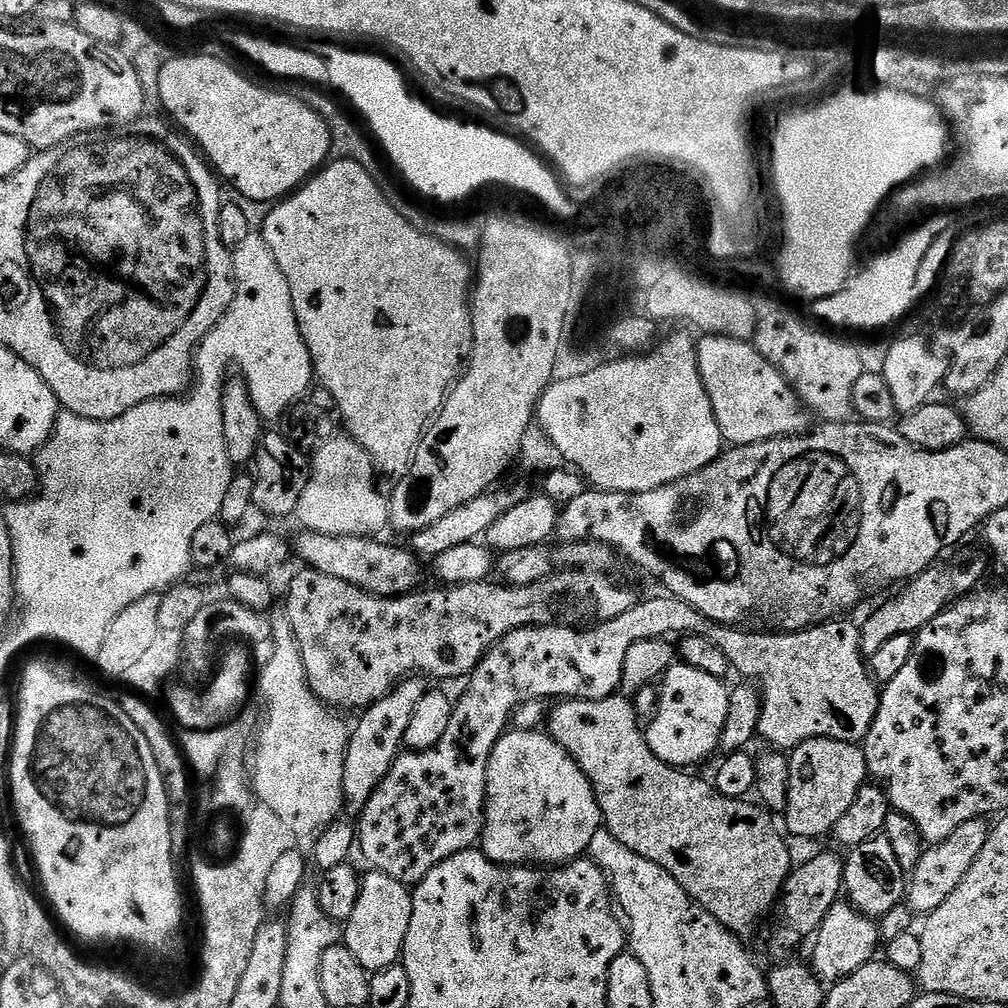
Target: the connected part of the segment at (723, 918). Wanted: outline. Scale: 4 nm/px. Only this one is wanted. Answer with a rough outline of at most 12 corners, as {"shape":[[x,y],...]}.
{"shape":[[624,694],[550,734],[603,827],[741,938],[792,852],[759,803],[671,768]]}

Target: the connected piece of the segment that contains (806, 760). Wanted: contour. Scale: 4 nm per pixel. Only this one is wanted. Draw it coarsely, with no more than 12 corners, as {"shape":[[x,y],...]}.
{"shape":[[860,744],[790,752],[782,819],[812,840],[835,829],[868,779]]}

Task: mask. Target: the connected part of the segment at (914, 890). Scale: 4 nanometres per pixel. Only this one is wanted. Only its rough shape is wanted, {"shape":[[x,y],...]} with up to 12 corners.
{"shape":[[987,819],[925,847],[906,880],[913,913],[938,910],[982,854]]}

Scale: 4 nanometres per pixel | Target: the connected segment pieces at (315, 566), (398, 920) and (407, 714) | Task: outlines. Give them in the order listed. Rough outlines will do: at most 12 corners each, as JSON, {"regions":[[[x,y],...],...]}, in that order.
{"regions":[[[297,531],[313,572],[372,596],[419,589],[421,557],[367,536]],[[372,870],[342,944],[368,973],[399,965],[412,893]],[[405,678],[351,729],[344,803],[359,814],[401,755],[425,681]]]}

